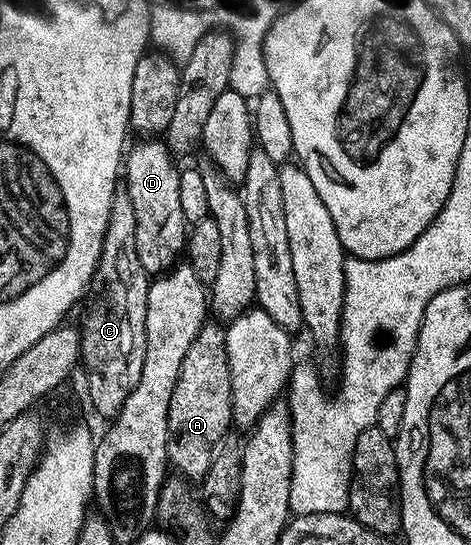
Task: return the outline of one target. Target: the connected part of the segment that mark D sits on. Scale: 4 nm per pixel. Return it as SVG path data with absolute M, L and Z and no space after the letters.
M140 139L140 142L137 143L136 146L129 148L127 152L125 152L122 158L122 181L124 181L128 186L126 186L126 192L128 198L130 199L130 203L134 207L134 219L136 220L136 226L134 227L134 239L136 240L136 254L138 255L138 259L142 263L142 267L144 270L150 275L159 275L165 270L169 268L173 264L174 258L172 256L175 255L176 252L183 250L186 245L186 222L184 220L184 216L182 215L182 202L180 200L180 196L178 196L178 179L180 178L180 169L178 165L175 165L174 162L174 154L171 149L168 148L167 144L163 140L160 139Z

